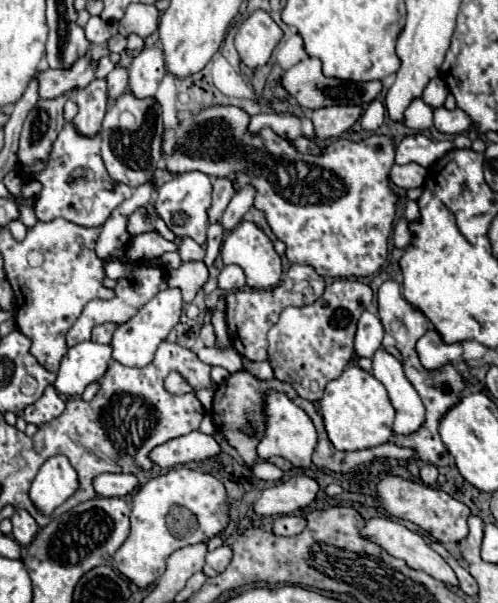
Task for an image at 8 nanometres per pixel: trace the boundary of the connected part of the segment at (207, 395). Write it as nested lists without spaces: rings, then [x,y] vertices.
[[[189,389],[189,391],[199,399],[199,403],[205,407],[205,411],[211,411],[211,407],[213,407],[213,391],[211,389],[199,389],[199,391]]]

